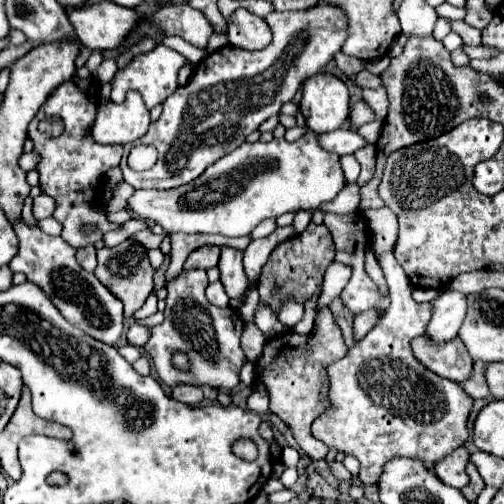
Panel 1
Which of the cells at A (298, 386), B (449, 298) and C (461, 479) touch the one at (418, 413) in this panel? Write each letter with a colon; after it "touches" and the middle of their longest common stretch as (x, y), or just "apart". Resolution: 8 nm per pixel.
A: touches (328, 401)
B: touches (430, 317)
C: touches (447, 455)

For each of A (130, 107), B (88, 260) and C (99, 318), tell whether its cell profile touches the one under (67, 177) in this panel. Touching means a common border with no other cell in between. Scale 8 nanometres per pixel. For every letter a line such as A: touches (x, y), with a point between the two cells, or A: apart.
A: touches (94, 138)
B: touches (84, 246)
C: touches (66, 242)

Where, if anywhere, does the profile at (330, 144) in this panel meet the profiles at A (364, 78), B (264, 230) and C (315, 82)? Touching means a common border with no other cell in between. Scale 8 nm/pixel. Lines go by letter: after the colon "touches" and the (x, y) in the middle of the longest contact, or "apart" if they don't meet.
A: apart
B: apart
C: touches (330, 131)

